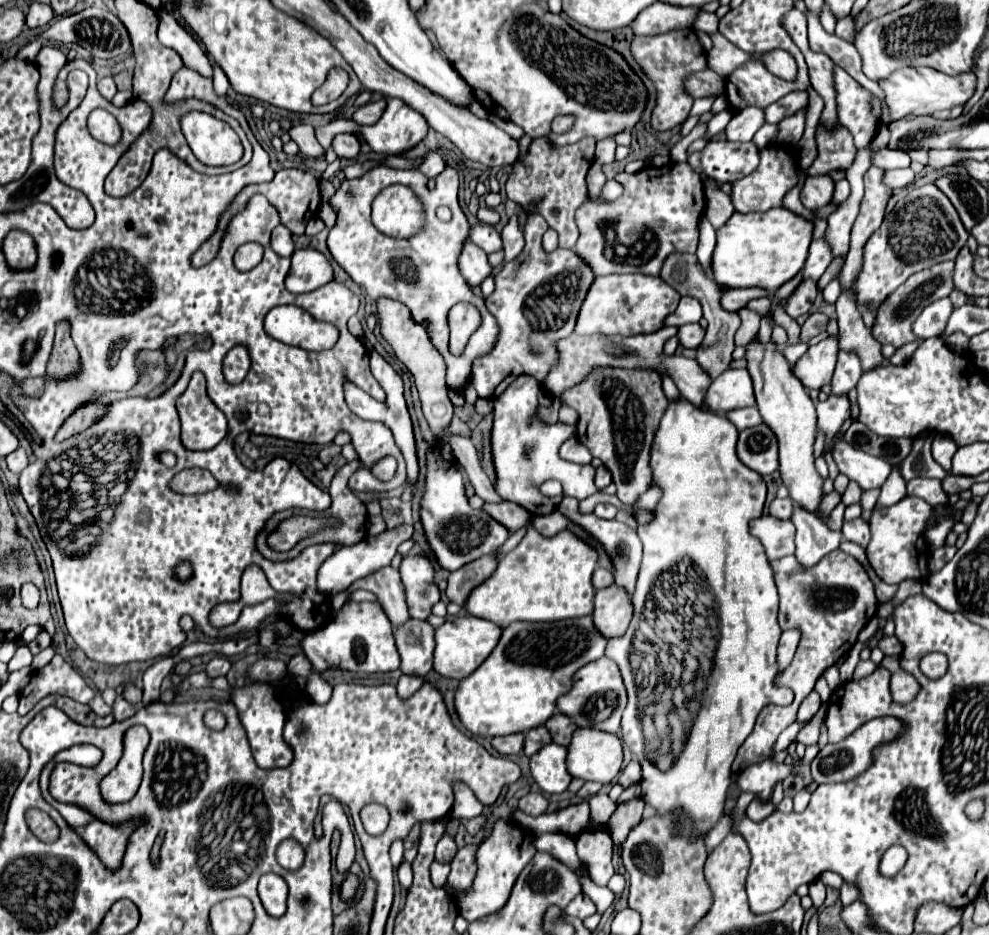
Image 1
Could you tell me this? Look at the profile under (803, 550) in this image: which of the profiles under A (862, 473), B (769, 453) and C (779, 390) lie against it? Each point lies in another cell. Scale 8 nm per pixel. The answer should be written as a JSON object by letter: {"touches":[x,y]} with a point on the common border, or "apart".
{"A":"apart","B":"apart","C":{"touches":[804,507]}}

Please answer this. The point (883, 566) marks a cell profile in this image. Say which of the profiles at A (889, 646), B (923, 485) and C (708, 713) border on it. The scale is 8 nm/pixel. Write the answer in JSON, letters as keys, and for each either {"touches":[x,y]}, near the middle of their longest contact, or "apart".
{"A":"apart","B":{"touches":[920,498]},"C":"apart"}

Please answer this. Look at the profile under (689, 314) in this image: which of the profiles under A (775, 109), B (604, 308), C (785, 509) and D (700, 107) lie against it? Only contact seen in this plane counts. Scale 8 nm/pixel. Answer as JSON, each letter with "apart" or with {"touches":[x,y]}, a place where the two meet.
{"A":"apart","B":{"touches":[674,309]},"C":"apart","D":"apart"}

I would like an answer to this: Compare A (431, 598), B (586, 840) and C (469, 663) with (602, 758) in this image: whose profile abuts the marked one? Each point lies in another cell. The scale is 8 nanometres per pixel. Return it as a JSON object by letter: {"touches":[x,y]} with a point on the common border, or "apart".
{"A":"apart","B":"apart","C":"apart"}

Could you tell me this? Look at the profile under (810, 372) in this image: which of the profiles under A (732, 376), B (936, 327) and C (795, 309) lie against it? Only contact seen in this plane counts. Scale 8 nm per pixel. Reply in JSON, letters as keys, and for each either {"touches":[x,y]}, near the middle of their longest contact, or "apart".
{"A":"apart","B":"apart","C":"apart"}

